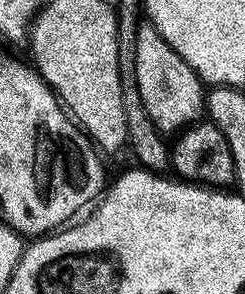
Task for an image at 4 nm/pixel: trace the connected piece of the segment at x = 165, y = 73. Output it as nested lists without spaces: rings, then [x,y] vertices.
[[[149,22],[139,23],[136,38],[136,82],[144,110],[162,134],[177,133],[195,123],[204,112],[204,82],[182,63],[180,54],[164,42],[164,38]]]

